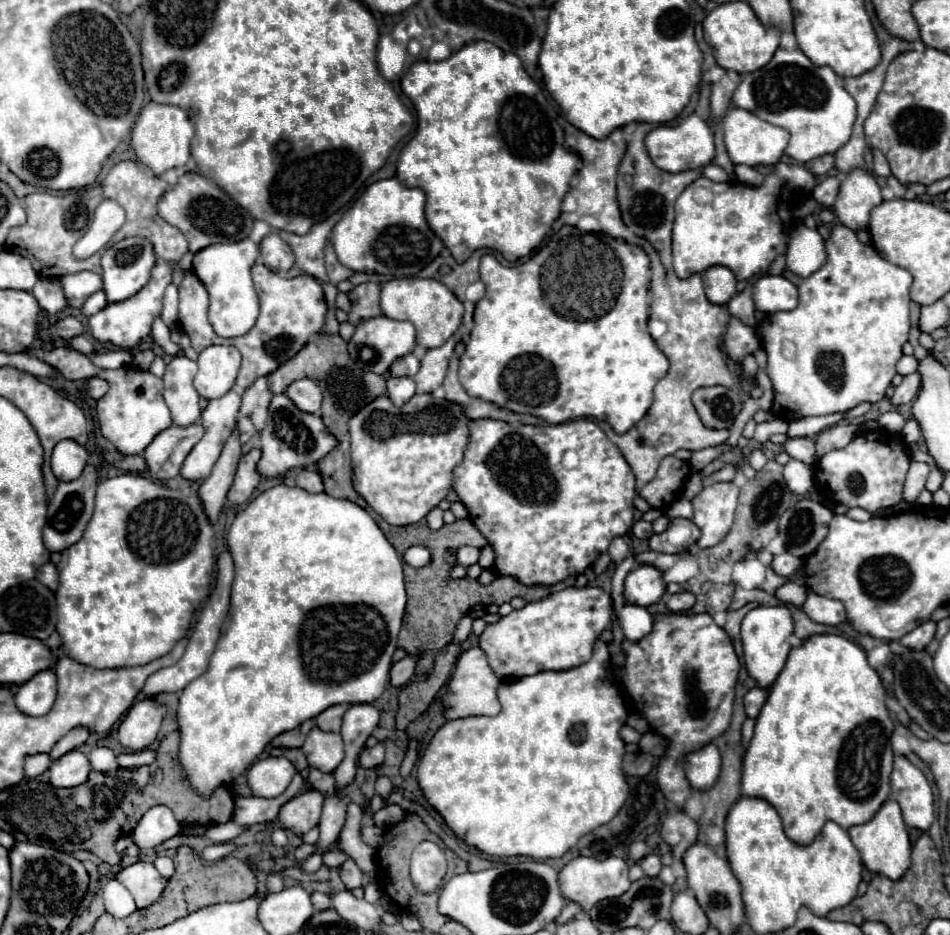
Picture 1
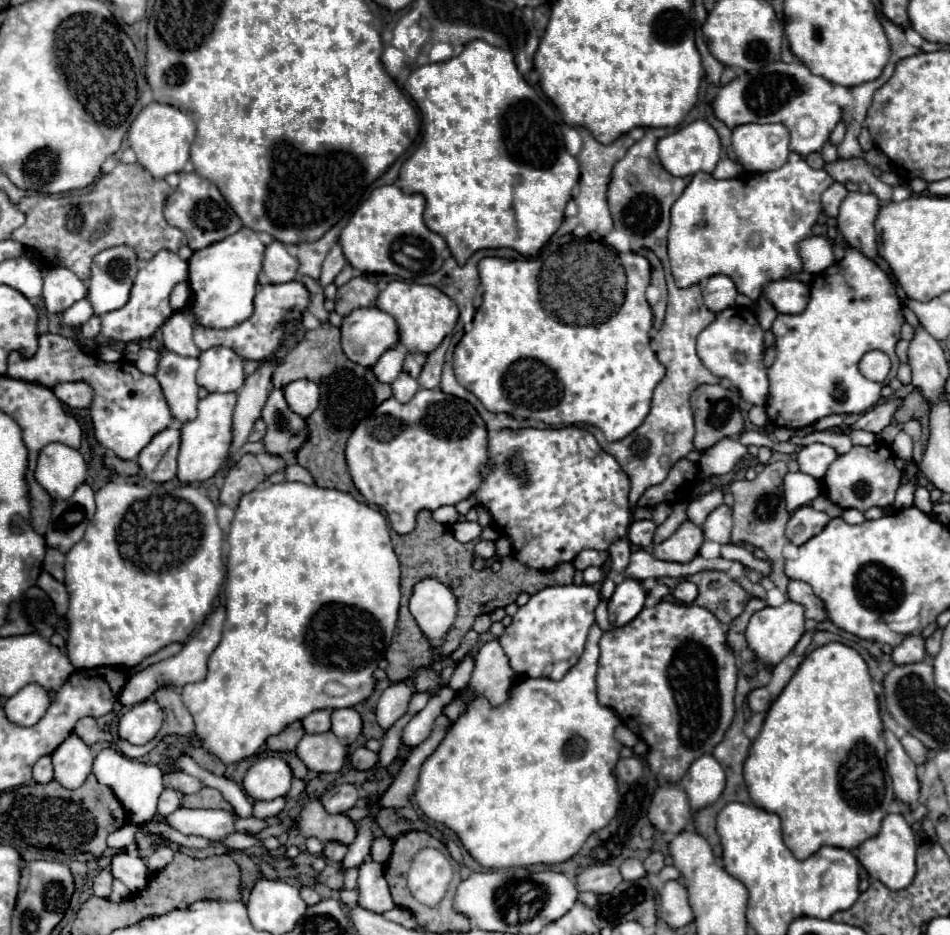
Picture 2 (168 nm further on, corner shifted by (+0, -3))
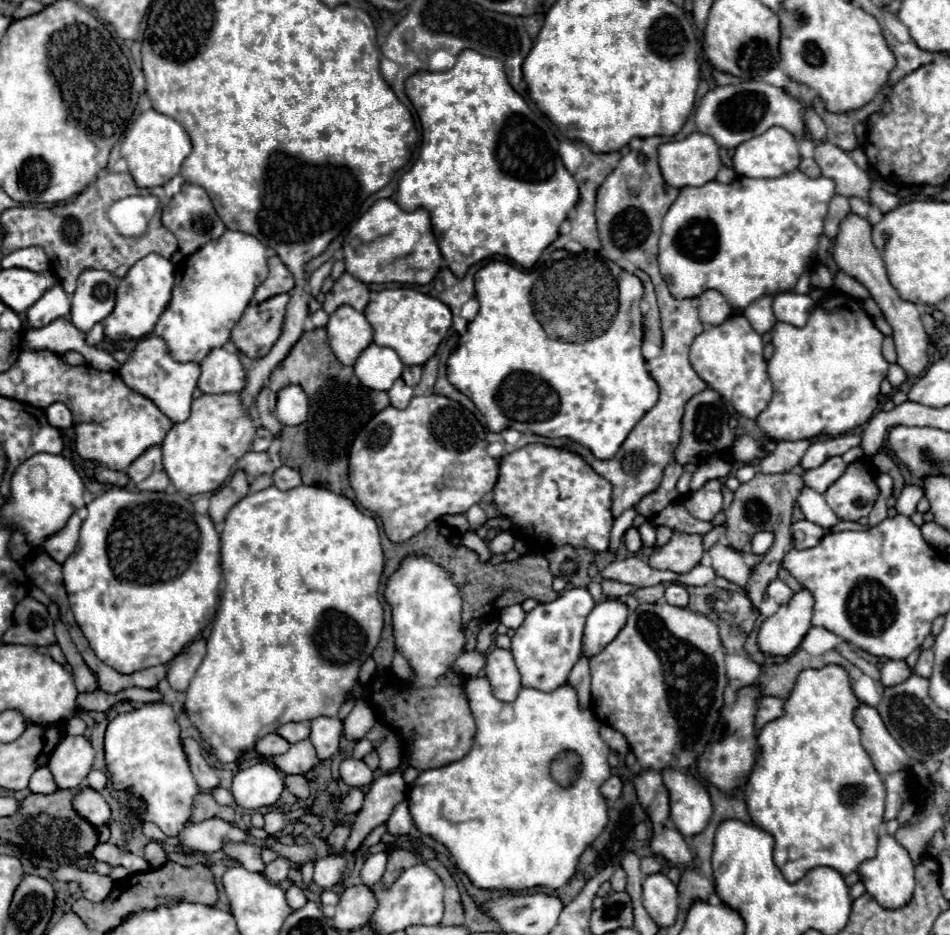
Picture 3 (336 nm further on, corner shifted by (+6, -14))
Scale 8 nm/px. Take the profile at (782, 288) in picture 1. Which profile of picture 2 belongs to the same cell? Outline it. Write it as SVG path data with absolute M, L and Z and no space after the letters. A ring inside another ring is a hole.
M776 280L764 288L764 294L780 314L800 314L808 304L810 288L800 280Z

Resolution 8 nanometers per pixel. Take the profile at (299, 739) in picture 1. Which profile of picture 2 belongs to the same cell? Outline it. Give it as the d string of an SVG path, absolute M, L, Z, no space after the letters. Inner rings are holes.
M292 722L290 726L286 726L280 734L274 734L266 740L270 750L278 750L278 752L292 752L298 744L298 740L304 736L304 728L300 722Z

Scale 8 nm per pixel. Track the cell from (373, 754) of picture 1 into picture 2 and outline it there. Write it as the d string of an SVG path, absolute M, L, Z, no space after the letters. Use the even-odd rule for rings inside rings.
M360 746L360 748L356 748L356 750L352 752L350 762L352 762L352 766L354 766L356 770L370 770L370 768L374 768L374 766L378 764L378 754L376 754L376 752L370 752L370 750L364 748L364 746Z

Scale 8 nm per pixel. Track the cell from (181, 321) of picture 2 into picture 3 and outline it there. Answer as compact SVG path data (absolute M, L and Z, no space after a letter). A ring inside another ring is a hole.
M228 229L220 239L206 243L178 263L172 299L158 319L154 335L168 343L176 361L200 363L210 349L228 341L232 327L240 321L266 275L266 247L254 235Z

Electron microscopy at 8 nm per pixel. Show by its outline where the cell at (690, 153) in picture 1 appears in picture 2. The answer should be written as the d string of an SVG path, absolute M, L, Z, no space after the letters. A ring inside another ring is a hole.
M694 120L692 124L664 136L658 142L658 158L672 176L694 176L696 172L712 172L720 160L720 136L706 120Z

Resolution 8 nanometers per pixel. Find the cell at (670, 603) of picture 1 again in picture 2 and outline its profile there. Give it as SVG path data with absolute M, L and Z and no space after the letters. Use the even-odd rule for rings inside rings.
M684 580L684 582L680 582L680 584L672 590L672 594L674 594L674 598L676 598L678 602L692 604L692 602L694 602L694 598L698 596L698 590L696 590L696 584L692 584L692 582Z

